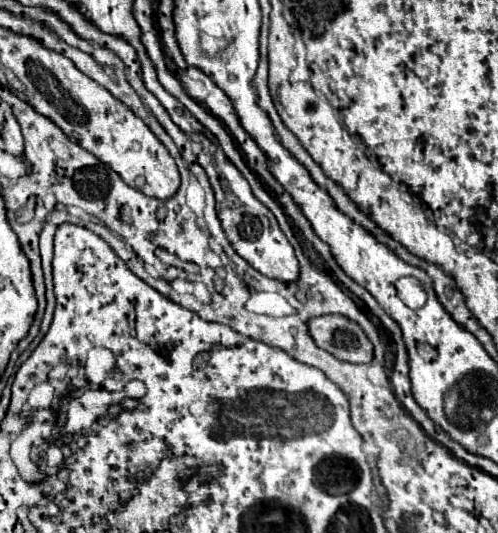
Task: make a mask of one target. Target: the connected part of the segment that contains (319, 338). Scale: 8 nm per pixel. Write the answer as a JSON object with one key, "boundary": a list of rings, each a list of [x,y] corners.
{"boundary":[[[329,314],[309,320],[309,332],[315,338],[315,344],[335,358],[367,364],[373,360],[373,344],[361,326],[341,314]]]}

